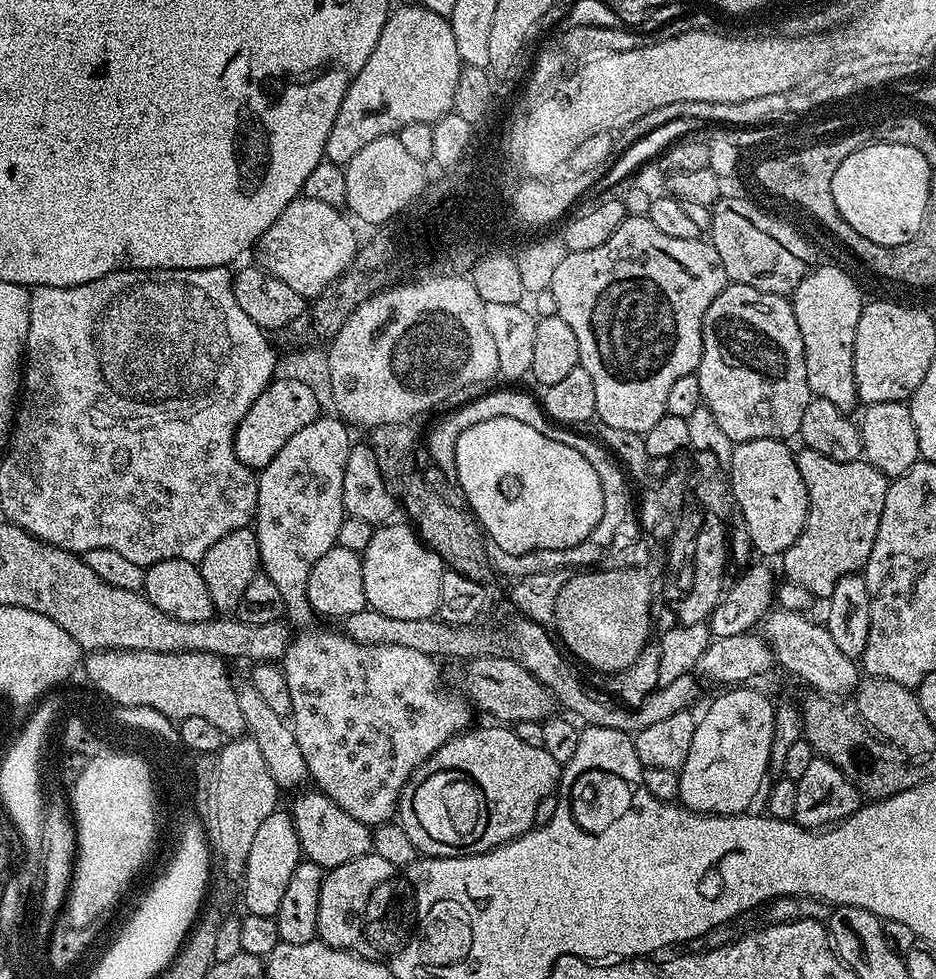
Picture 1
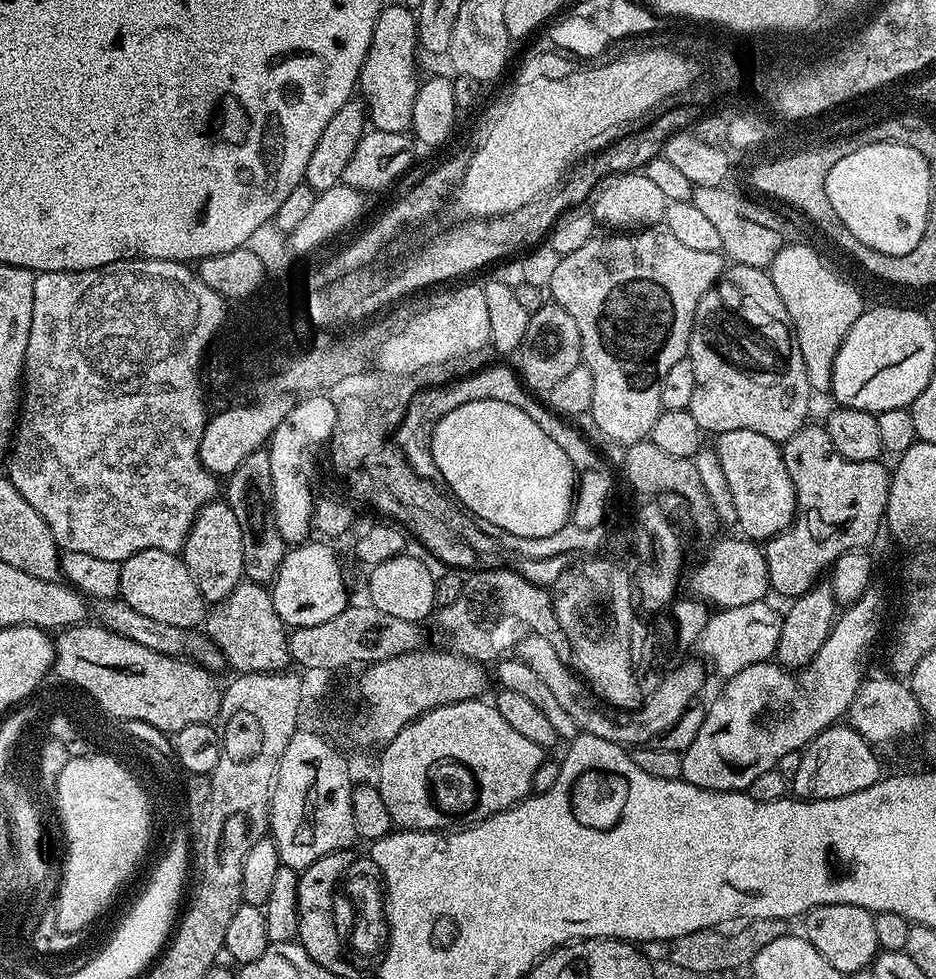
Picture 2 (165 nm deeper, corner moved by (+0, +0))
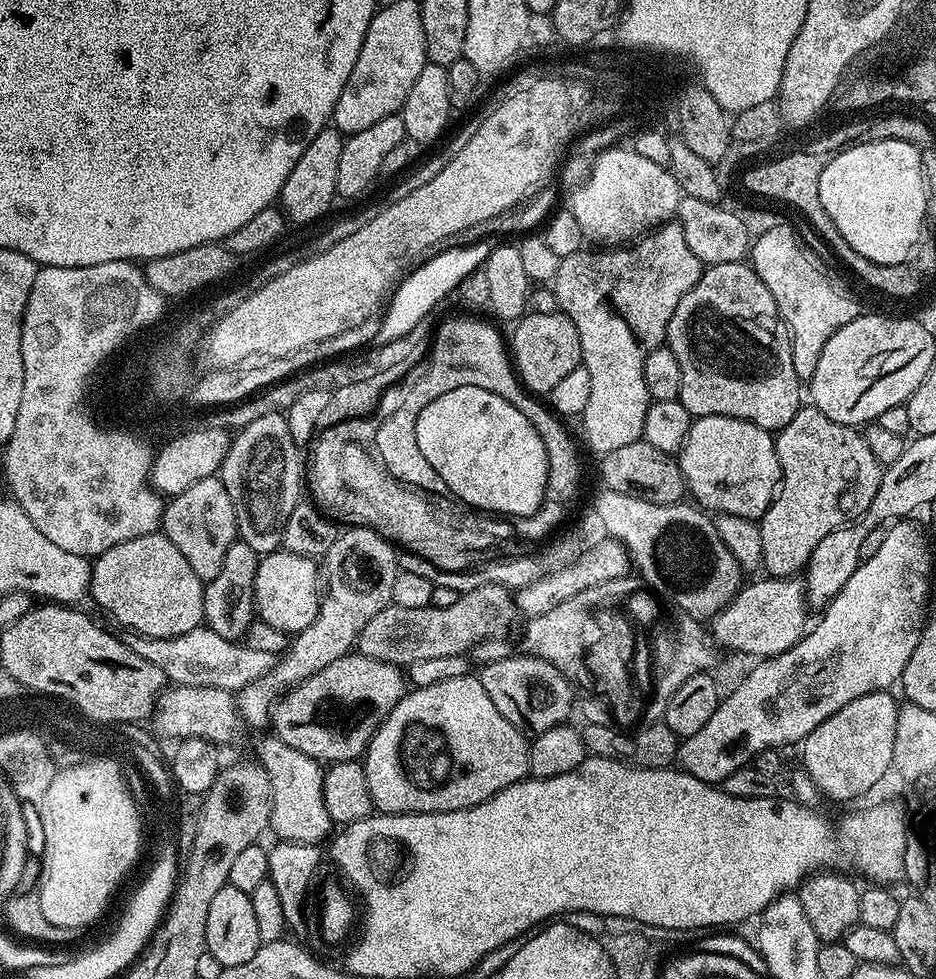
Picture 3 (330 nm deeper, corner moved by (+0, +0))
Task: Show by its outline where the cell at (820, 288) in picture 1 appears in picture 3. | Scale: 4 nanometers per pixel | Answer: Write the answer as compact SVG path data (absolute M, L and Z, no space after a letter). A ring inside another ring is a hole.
M776 224L773 228L768 228L760 237L753 239L750 244L750 263L753 270L758 274L758 278L762 278L762 282L766 282L766 290L770 290L770 294L774 294L774 302L780 311L780 317L783 318L785 324L788 325L788 333L792 339L792 353L794 354L794 374L798 374L801 382L811 382L814 378L814 369L818 367L818 357L822 354L822 350L826 347L826 342L830 342L830 338L834 338L834 334L838 330L842 330L842 326L846 326L846 322L854 322L852 312L856 312L856 304L852 304L852 300L848 300L847 294L836 292L836 288L831 288L828 284L824 284L824 280L820 280L820 276L816 276L817 270L820 268L820 260L815 256L802 241L796 237L796 232L788 224Z

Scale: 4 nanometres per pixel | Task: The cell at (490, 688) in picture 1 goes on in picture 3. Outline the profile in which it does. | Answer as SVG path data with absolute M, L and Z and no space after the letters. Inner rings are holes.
M349 654L288 689L272 706L270 728L286 746L294 746L294 750L302 750L315 760L360 760L372 735L405 691L406 676L397 665Z

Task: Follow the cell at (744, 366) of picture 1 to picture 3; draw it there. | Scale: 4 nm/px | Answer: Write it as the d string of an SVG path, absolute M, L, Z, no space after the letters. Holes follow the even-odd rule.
M722 262L721 264L707 265L696 285L684 295L682 302L678 302L678 310L674 310L674 314L670 318L666 347L674 350L674 358L678 358L678 367L682 370L682 390L679 400L682 402L682 406L686 406L686 410L693 418L729 416L730 418L745 420L759 428L765 428L767 432L775 433L784 428L786 422L790 422L790 418L794 418L794 414L802 406L802 400L800 400L802 382L798 378L798 374L794 374L794 354L792 353L792 339L788 333L788 325L780 317L780 311L774 302L774 294L770 294L770 290L766 290L766 282L762 282L762 278L758 278L758 274L753 270L751 263Z

